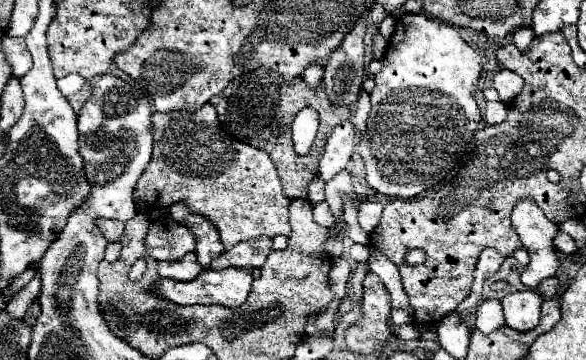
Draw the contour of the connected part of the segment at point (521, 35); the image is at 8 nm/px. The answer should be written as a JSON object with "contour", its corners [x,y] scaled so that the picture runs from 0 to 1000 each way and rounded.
{"contour":[[[886,81],[875,92],[875,119],[886,131],[886,136],[903,136],[906,114],[913,108],[913,92],[906,81]]]}

